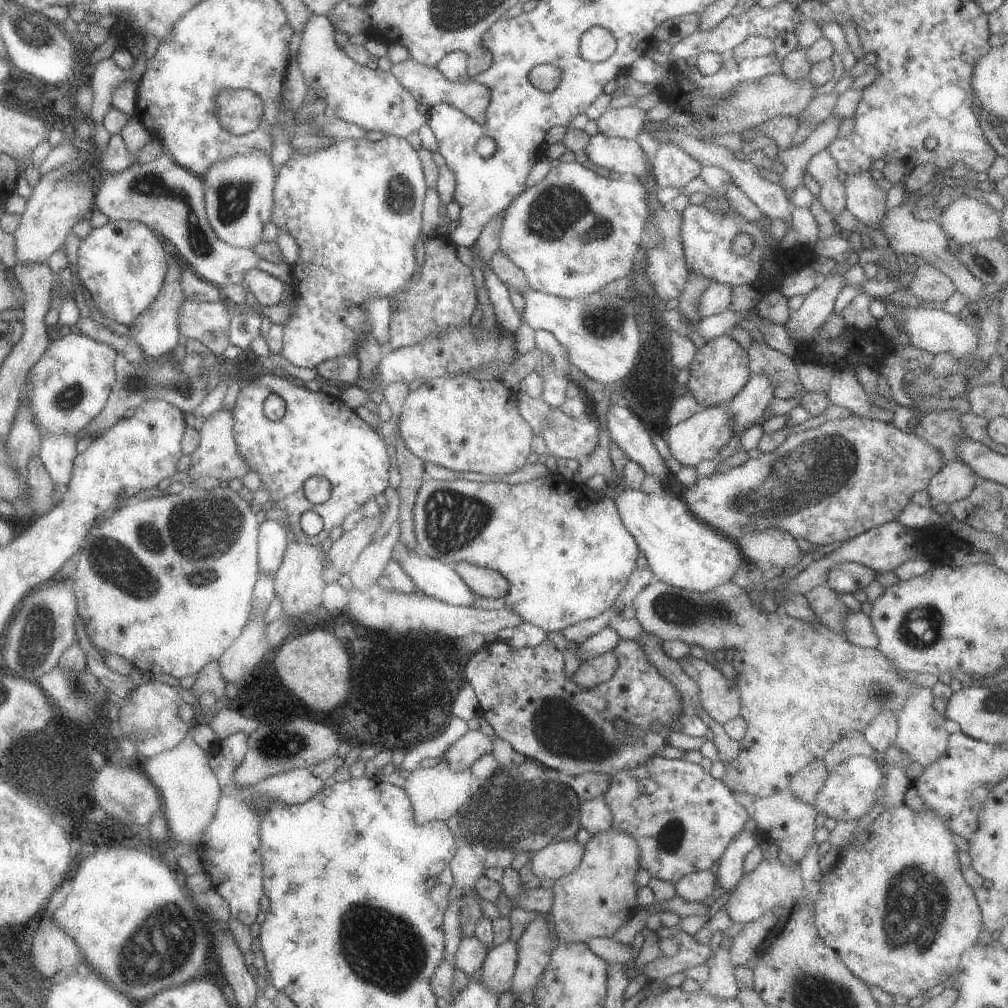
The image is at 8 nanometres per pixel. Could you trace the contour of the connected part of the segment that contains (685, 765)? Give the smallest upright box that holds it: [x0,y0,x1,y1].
[602,756,750,883]

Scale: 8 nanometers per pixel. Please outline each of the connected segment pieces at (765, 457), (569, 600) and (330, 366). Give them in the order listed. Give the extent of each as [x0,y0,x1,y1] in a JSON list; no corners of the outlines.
[[683,415,943,546],[414,472,640,632],[315,352,360,387]]

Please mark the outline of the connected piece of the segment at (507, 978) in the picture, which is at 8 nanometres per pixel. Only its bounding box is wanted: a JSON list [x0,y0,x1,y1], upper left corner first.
[478,939,518,995]

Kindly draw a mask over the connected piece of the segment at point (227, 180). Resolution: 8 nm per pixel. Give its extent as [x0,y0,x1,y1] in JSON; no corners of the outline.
[202,152,279,249]

